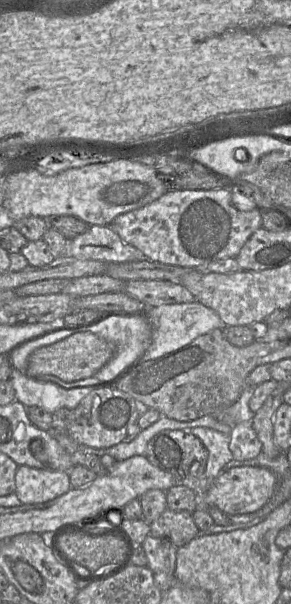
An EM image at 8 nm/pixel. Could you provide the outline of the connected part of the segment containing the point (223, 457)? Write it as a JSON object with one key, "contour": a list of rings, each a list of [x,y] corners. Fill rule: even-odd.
{"contour":[[[196,427],[190,432],[199,438],[208,450],[205,477],[211,481],[222,471],[225,465],[233,460],[229,444],[231,437],[207,427]]]}

